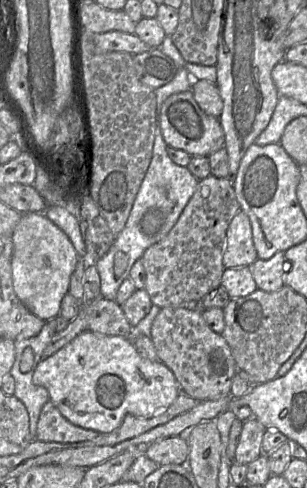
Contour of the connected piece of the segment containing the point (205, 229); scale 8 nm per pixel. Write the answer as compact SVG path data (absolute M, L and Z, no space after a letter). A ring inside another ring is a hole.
M210 174L199 180L196 191L170 232L164 239L148 247L141 257L146 274L144 289L149 294L152 304L160 308L190 307L193 303L201 303L205 295L221 286L225 269L222 260L226 245L226 232L239 210L241 210L240 204L231 178L218 178Z

